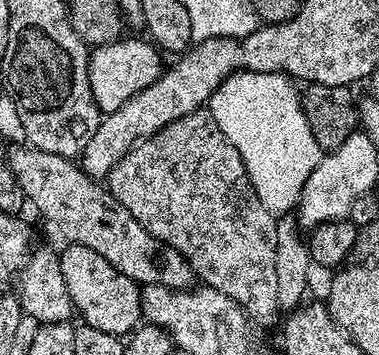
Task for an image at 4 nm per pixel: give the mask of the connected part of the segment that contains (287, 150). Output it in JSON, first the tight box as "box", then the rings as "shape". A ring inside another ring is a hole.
{"box":[209,70,324,216],"shape":[[[241,70],[230,76],[213,92],[209,109],[213,120],[221,128],[221,132],[237,148],[245,168],[249,172],[249,180],[257,192],[257,200],[265,204],[265,208],[276,216],[290,215],[299,205],[299,197],[305,188],[305,180],[317,168],[324,156],[317,140],[309,128],[309,120],[305,120],[303,99],[300,91],[295,91],[296,83],[286,74],[262,74],[252,70]]]}

